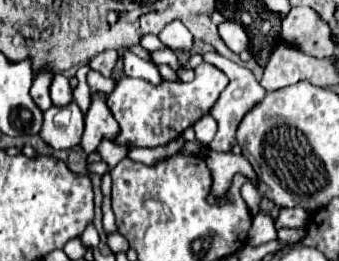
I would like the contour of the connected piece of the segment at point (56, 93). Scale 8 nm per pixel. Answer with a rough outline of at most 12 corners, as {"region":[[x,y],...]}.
{"region":[[54,75],[50,97],[56,107],[72,99],[70,83],[60,83]]}

